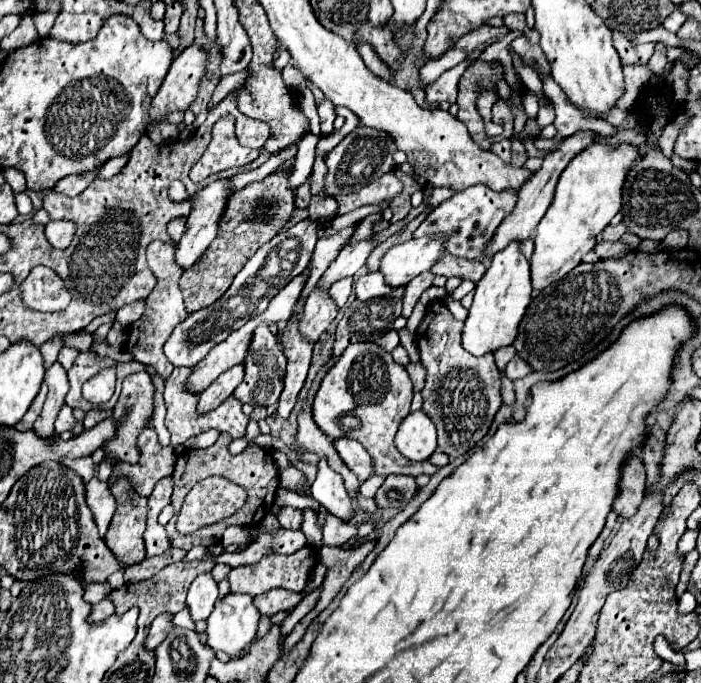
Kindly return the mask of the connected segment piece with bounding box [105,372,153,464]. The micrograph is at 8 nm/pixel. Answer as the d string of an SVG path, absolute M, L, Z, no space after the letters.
M135 372L131 376L127 376L123 380L123 390L121 396L113 408L113 418L117 420L119 428L117 428L117 436L113 440L107 442L107 450L111 450L119 460L131 462L135 464L139 460L139 450L137 450L137 436L141 434L141 430L147 426L147 418L151 418L153 414L153 384L151 384L151 376L147 372Z

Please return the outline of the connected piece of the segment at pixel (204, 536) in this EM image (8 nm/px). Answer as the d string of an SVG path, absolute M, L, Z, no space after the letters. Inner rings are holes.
M221 434L219 440L213 446L203 448L203 450L185 450L185 452L181 452L177 456L175 472L173 472L173 496L171 496L171 504L175 506L175 510L181 510L181 504L183 504L187 492L197 482L201 482L203 478L217 474L217 476L223 476L223 478L227 478L227 480L231 480L231 482L235 482L235 484L239 484L239 486L243 486L243 488L249 490L249 498L247 498L245 506L237 514L233 514L231 518L221 520L221 522L211 524L211 526L205 526L205 528L197 530L195 534L189 534L189 536L181 536L175 530L175 518L173 518L167 524L167 534L169 534L171 542L179 542L179 538L183 538L181 542L189 542L191 548L199 546L199 544L201 546L211 546L211 544L217 544L221 540L221 536L223 536L223 532L225 532L227 526L237 524L237 526L249 526L249 528L253 528L253 526L257 526L261 522L261 518L265 514L271 512L271 506L273 506L273 500L275 500L275 492L279 488L279 470L275 468L271 452L265 450L265 448L261 448L261 446L257 446L257 444L249 444L239 456L233 456L229 452L229 442L231 442L231 436L229 434Z

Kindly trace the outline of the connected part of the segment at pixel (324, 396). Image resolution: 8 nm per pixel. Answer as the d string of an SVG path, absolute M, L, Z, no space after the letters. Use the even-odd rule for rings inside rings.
M357 342L347 346L339 362L325 374L313 400L313 420L331 438L351 438L361 442L373 458L375 474L435 474L437 466L431 462L411 462L401 456L395 446L395 434L401 420L409 414L413 398L413 384L403 366L399 366L389 352L373 342Z

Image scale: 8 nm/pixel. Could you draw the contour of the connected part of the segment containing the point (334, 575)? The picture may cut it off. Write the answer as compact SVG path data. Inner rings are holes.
M369 540L365 544L361 544L359 548L355 550L343 550L343 548L337 548L337 546L323 546L319 550L319 560L327 566L327 576L323 580L323 586L321 586L321 596L315 604L315 608L293 628L293 632L283 640L283 648L291 648L291 644L297 644L307 626L311 624L313 618L319 616L319 612L323 612L331 600L337 596L337 592L343 588L343 584L349 580L351 572L367 558L367 554L375 548L375 542Z

